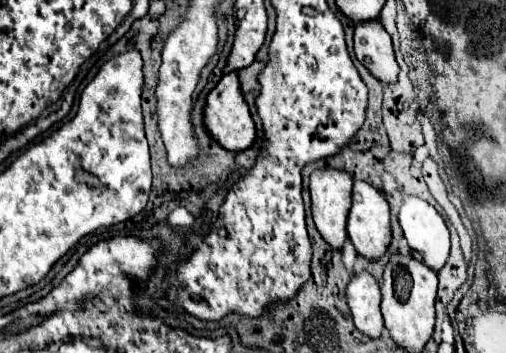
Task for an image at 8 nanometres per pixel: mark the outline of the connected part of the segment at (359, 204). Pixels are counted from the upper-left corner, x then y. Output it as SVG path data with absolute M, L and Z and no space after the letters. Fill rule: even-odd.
M353 181L347 235L355 249L369 259L379 259L391 241L389 205L383 193L367 181Z

